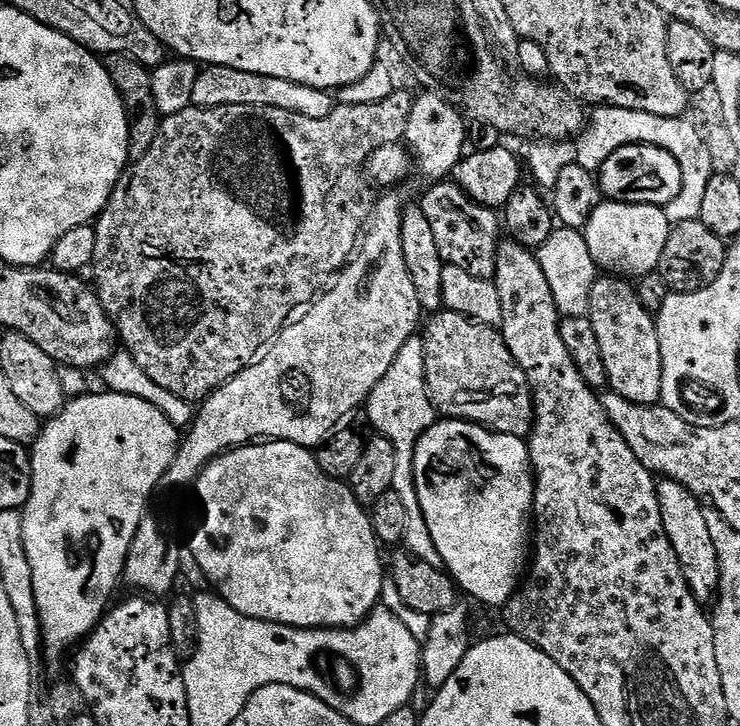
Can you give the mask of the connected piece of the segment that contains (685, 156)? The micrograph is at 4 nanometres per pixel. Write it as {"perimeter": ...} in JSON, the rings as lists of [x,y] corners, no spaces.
{"perimeter":[[[600,106],[591,113],[586,127],[575,141],[577,148],[576,163],[586,170],[599,173],[602,162],[627,144],[653,144],[678,158],[678,166],[682,166],[682,178],[684,179],[683,195],[688,196],[688,205],[684,212],[675,214],[675,223],[681,224],[687,220],[699,220],[702,197],[706,195],[706,186],[714,175],[712,160],[705,143],[698,138],[697,131],[688,118],[678,116],[659,116],[658,114],[646,114],[638,110],[626,110],[625,108],[610,108]]]}

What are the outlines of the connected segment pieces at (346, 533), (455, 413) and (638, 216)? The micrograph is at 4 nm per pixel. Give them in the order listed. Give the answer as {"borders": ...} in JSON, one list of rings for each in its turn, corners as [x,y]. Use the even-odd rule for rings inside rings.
{"borders":[[[[270,440],[221,452],[200,472],[194,485],[195,492],[196,500],[200,503],[200,521],[192,532],[192,556],[196,559],[197,566],[204,571],[205,578],[213,584],[209,585],[243,616],[285,624],[291,628],[355,628],[357,624],[364,623],[373,608],[381,603],[380,591],[384,588],[384,580],[386,584],[386,564],[385,561],[384,564],[380,561],[382,545],[376,539],[372,517],[366,511],[365,505],[356,499],[356,493],[347,483],[331,480],[322,470],[322,466],[318,466],[313,449],[285,440]]],[[[441,310],[431,317],[432,320],[423,325],[422,339],[424,357],[426,358],[426,382],[432,405],[444,418],[467,420],[481,424],[494,432],[507,436],[527,438],[532,434],[534,405],[532,390],[528,387],[528,373],[516,365],[516,359],[510,354],[503,335],[491,324],[479,324],[469,316],[457,312]]],[[[601,201],[600,205],[598,205],[598,207],[596,207],[592,212],[591,217],[587,222],[587,226],[584,229],[584,233],[587,238],[587,249],[590,250],[590,256],[594,258],[597,269],[600,269],[603,273],[630,280],[638,280],[642,276],[648,276],[649,273],[657,271],[659,269],[662,250],[665,249],[666,242],[669,240],[672,225],[671,217],[667,216],[665,212],[667,211],[663,207],[654,204],[614,203],[612,201]]]]}

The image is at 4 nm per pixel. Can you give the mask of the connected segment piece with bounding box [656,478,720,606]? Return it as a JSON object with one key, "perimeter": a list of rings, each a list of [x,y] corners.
{"perimeter":[[[667,478],[657,483],[656,497],[662,510],[662,526],[674,546],[674,554],[694,598],[699,604],[711,605],[720,591],[720,559],[718,550],[714,550],[714,538],[710,538],[710,526],[706,526],[705,505],[701,497],[694,495],[677,480]]]}

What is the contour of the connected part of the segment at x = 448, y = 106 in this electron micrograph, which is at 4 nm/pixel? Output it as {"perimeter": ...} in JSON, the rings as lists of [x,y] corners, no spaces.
{"perimeter":[[[428,91],[432,92],[417,95],[412,101],[406,144],[414,157],[415,167],[419,171],[421,168],[429,176],[429,181],[440,182],[453,175],[460,157],[465,155],[468,129],[465,117],[456,105],[451,104],[439,91]]]}

